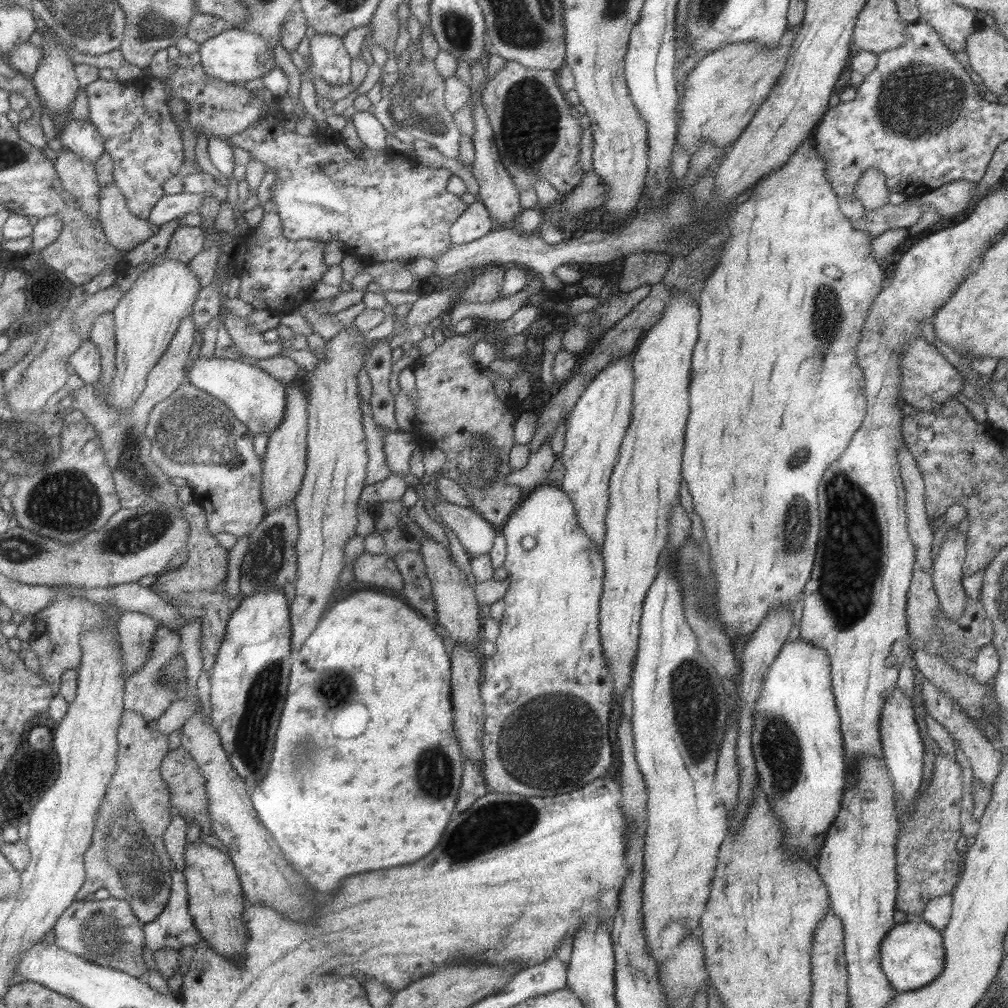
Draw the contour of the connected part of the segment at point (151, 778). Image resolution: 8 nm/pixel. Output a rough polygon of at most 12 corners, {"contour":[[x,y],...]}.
{"contour":[[124,710],[75,900],[168,902],[168,735]]}

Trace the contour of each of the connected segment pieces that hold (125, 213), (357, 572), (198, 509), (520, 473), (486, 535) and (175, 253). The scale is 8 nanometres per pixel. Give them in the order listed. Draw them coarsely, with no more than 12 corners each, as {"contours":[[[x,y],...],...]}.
{"contours":[[[113,181],[100,188],[96,218],[127,252],[155,234],[127,210]],[[363,551],[352,560],[356,580],[396,591],[397,566]],[[195,502],[180,510],[190,533],[187,558],[149,588],[168,598],[214,590],[227,575],[228,550],[207,532]],[[547,437],[504,484],[531,490],[556,463]],[[437,493],[432,508],[469,556],[487,553],[496,526]],[[179,224],[160,258],[189,262],[202,250],[200,227]]]}

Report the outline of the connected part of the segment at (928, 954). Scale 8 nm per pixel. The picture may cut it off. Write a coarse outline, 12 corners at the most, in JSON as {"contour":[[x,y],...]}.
{"contour":[[918,917],[880,940],[881,970],[895,991],[942,971],[941,933]]}

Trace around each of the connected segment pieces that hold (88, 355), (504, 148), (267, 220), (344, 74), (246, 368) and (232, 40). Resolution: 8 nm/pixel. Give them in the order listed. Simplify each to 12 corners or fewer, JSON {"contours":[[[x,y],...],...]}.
{"contours":[[[83,342],[69,357],[84,385],[93,386],[101,371],[97,346]],[[507,60],[481,102],[519,192],[565,194],[582,128],[557,71]],[[274,202],[232,254],[237,299],[273,316],[310,298],[322,240],[289,240]],[[314,32],[312,65],[301,81],[350,82],[351,58],[340,36]],[[198,357],[185,382],[253,436],[283,420],[285,384],[242,360]],[[232,27],[197,50],[203,72],[227,83],[275,67],[256,32]]]}

